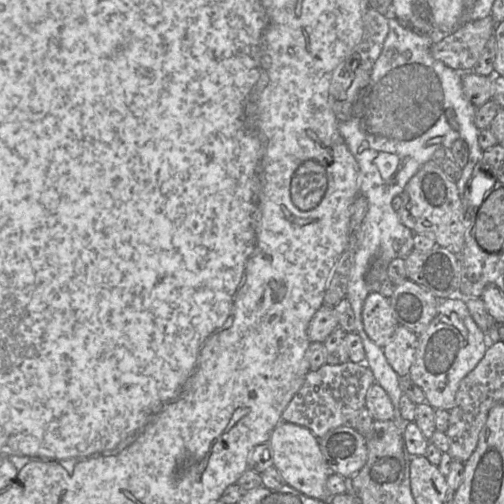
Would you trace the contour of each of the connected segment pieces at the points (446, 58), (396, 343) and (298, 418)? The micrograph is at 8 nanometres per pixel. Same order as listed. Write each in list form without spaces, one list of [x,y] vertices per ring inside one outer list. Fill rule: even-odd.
[[[491,15],[462,23],[441,41],[433,43],[430,52],[435,59],[459,72],[473,71],[487,41],[495,35],[496,24]]]
[[[398,325],[390,341],[383,347],[383,353],[399,377],[407,377],[417,348],[417,335],[406,327]]]
[[[365,363],[324,364],[317,370],[309,371],[304,383],[282,413],[282,421],[309,429],[317,438],[322,438],[330,430],[347,425],[360,410],[366,409],[366,394],[375,383],[372,371]]]

